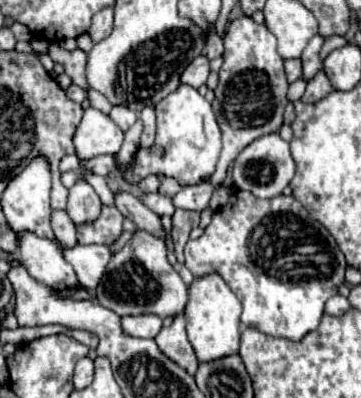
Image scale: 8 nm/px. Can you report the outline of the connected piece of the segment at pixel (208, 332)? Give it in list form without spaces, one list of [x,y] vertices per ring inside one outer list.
[[[207,275],[193,281],[193,285],[189,287],[185,317],[187,317],[187,337],[199,361],[215,361],[227,355],[235,355],[239,351],[239,333],[241,333],[239,315],[241,315],[241,301],[219,275]]]

